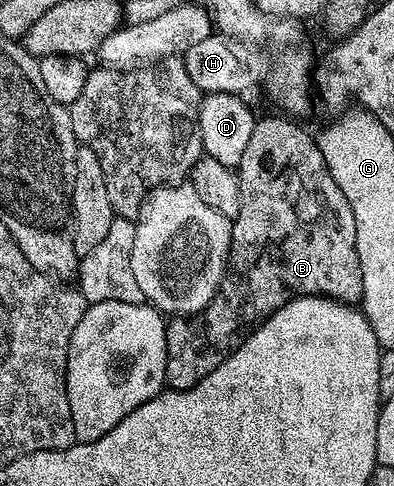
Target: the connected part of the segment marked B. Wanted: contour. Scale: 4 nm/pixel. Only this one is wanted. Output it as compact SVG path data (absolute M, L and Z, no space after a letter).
M273 117L271 119L258 118L251 129L251 138L247 141L247 150L239 164L241 177L241 196L243 205L239 205L237 218L232 220L233 232L231 233L231 245L229 246L229 262L225 273L225 279L221 288L217 290L217 296L207 305L199 317L173 317L168 320L165 332L167 333L167 369L165 370L166 384L172 390L186 391L191 389L207 373L219 369L239 345L243 345L246 337L256 331L266 319L269 319L285 303L297 299L300 295L323 295L326 299L335 299L338 303L356 304L363 293L363 269L359 269L359 253L355 245L355 213L351 213L351 205L347 197L343 197L343 189L335 185L335 177L331 177L331 169L327 169L327 161L323 161L323 153L319 149L316 138L308 135L297 123L291 123L287 119Z

